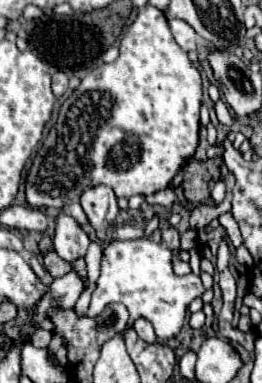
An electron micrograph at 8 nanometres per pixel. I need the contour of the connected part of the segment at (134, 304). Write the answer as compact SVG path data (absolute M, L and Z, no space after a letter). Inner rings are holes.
M134 239L134 241L112 241L104 249L102 257L102 273L98 285L92 293L92 303L88 307L88 315L96 317L108 303L124 303L130 311L130 319L144 317L154 325L156 337L160 341L172 339L184 319L189 304L204 293L202 281L198 275L190 273L184 277L174 275L172 271L172 251L162 245L154 243L152 239Z

